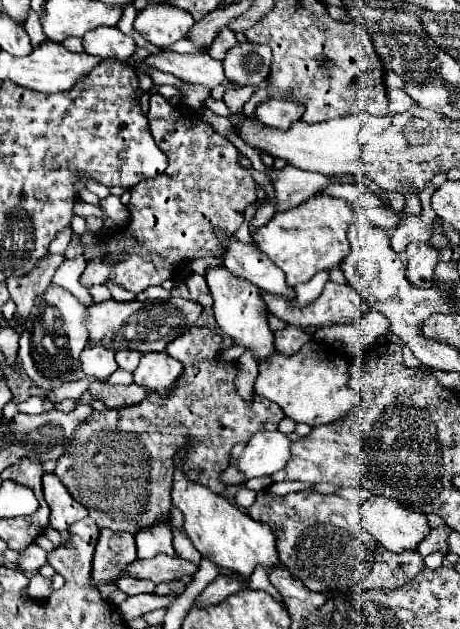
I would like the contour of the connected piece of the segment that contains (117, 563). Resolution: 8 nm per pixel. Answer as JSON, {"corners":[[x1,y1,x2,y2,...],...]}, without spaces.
{"corners":[[101,529,91,569,91,585,113,583,129,563,137,559,135,539,131,533,119,533,111,529]]}

